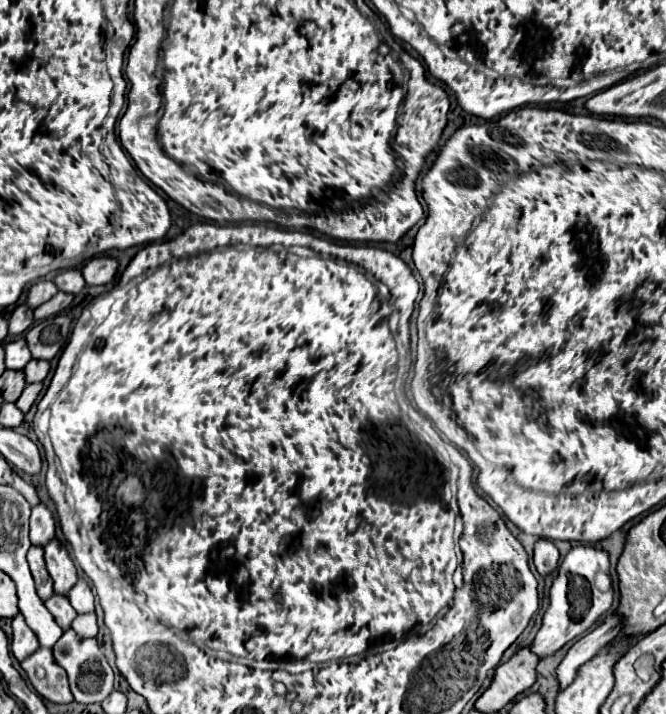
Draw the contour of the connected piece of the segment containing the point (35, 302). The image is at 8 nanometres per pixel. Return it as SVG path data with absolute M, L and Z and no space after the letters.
M39 281L35 283L31 289L29 289L29 295L27 295L27 305L29 307L39 307L41 303L45 303L49 297L53 297L57 293L57 285L53 281Z

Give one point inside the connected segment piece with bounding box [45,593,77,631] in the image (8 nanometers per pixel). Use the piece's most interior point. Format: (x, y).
(59, 605)

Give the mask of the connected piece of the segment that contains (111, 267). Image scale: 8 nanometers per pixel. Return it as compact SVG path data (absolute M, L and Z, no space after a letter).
M97 257L91 259L85 267L83 267L83 277L87 281L87 285L105 285L111 283L117 275L119 269L119 261L113 257Z

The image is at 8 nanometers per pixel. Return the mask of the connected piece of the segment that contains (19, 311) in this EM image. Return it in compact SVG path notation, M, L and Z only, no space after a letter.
M19 305L9 317L9 335L23 335L33 323L33 309L27 305Z

